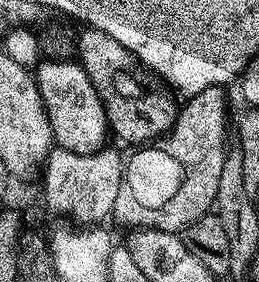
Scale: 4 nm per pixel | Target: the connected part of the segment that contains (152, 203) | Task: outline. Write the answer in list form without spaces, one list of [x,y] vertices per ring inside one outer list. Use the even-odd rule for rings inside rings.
[[[212,85],[201,93],[190,96],[178,108],[175,123],[162,140],[163,151],[171,155],[179,166],[179,180],[175,187],[154,187],[147,183],[143,172],[143,159],[127,155],[123,168],[121,189],[117,189],[114,218],[119,218],[130,228],[152,227],[162,231],[182,233],[193,221],[212,210],[217,197],[217,184],[221,182],[221,169],[229,158],[227,151],[227,95],[222,86]]]

